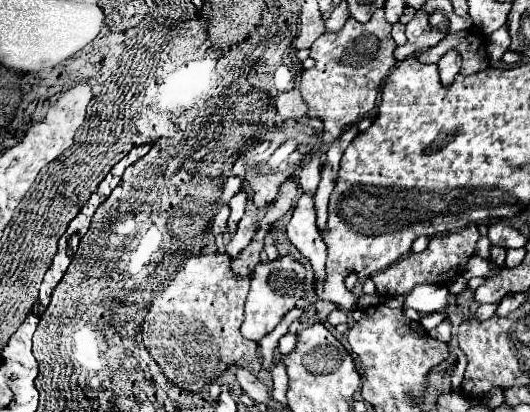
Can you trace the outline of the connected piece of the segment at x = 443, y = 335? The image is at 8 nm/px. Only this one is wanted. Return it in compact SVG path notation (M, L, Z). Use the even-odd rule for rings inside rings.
M444 318L434 330L430 330L428 332L432 338L438 338L438 340L442 340L442 342L450 342L450 336L452 336L452 324L450 324L450 320L448 318Z

